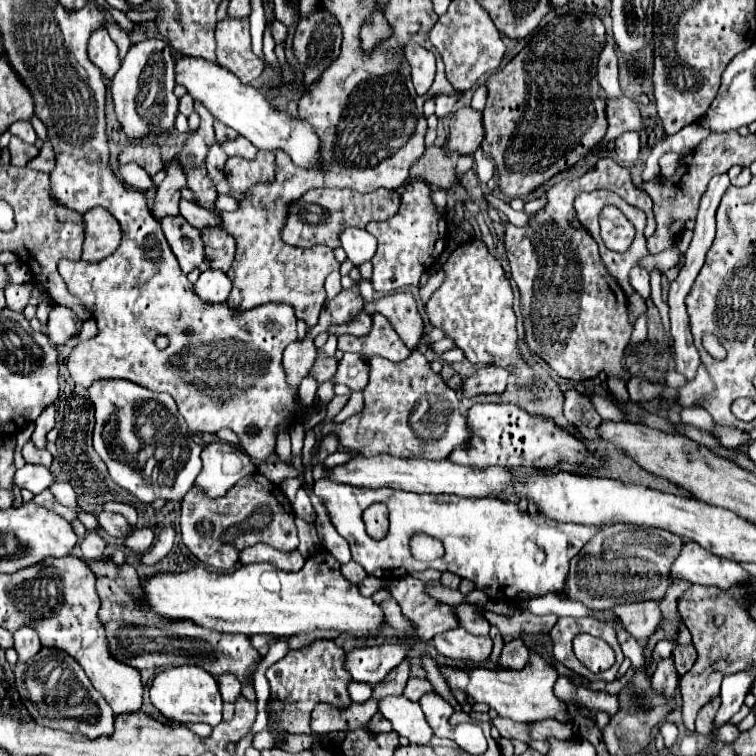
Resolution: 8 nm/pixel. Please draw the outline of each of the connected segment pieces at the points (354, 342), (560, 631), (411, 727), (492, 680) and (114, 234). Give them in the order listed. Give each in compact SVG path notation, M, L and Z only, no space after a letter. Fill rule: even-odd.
M380 313L371 315L371 318L372 328L366 336L338 336L338 350L360 354L366 360L372 356L382 356L390 362L406 360L412 350L406 348L392 324Z
M560 618L556 622L556 626L550 630L550 638L552 638L552 654L554 658L564 664L566 668L572 668L574 672L578 672L580 676L588 678L588 680L614 680L616 678L616 672L624 660L624 654L620 650L620 644L616 640L616 632L614 632L614 622L598 622L594 618L580 618L580 620L574 620L574 618ZM578 634L592 634L592 636L598 636L602 640L606 640L614 652L616 652L616 664L602 672L602 674L592 674L590 670L586 670L586 666L582 666L574 652L572 652L572 640L574 636Z
M386 696L378 702L378 712L388 718L398 736L406 736L410 742L426 744L432 738L432 728L428 728L418 702L410 702L404 696Z
M536 654L532 656L530 664L524 670L486 670L486 668L460 670L460 668L440 666L440 672L452 688L460 688L476 702L488 704L492 710L498 712L498 716L508 716L514 722L522 722L522 724L532 724L548 718L564 724L572 722L572 716L568 712L568 702L560 700L554 694L556 670L548 666L544 660L540 660L540 656Z
M104 208L88 210L84 214L84 228L86 228L86 240L82 260L100 262L108 258L112 252L116 252L116 248L120 246L122 238L120 224Z

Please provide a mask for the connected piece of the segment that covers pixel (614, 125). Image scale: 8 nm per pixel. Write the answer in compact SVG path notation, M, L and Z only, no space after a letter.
M628 96L606 98L606 120L608 120L608 132L604 138L606 142L612 142L622 132L640 132L642 128L638 106Z

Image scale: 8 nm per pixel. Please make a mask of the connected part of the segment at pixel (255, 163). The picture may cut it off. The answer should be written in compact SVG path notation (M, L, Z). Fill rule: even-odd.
M258 152L254 160L244 160L240 156L228 158L226 162L226 176L228 184L232 184L232 190L246 192L250 186L272 180L272 174L276 170L274 152Z

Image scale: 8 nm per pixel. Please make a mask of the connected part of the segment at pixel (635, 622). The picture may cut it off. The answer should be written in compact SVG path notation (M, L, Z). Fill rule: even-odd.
M654 600L638 602L638 604L622 604L614 606L614 614L622 620L624 628L638 640L644 642L658 628L662 614Z

